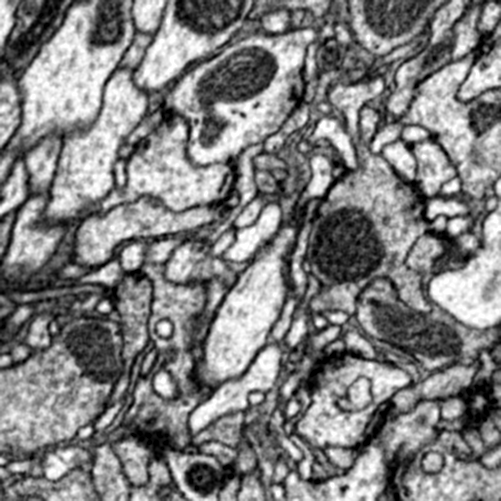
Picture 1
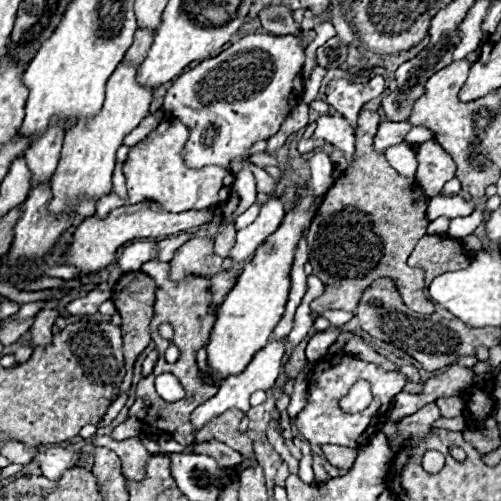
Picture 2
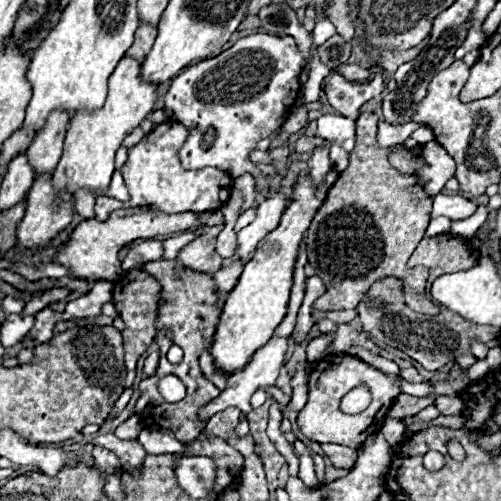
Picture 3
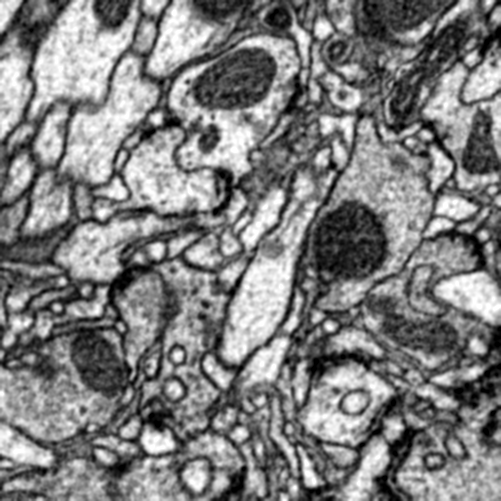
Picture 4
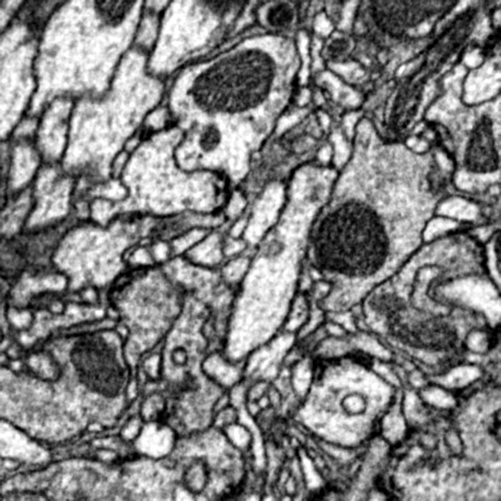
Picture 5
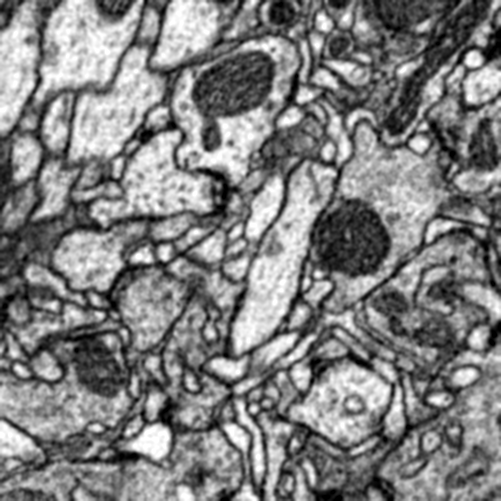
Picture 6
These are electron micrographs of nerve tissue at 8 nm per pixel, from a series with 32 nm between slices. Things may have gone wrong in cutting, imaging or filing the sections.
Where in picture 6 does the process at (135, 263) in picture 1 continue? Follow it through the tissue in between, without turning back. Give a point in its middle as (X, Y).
(165, 252)

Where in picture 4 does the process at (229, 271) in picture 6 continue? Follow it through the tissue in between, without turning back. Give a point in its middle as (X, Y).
(231, 276)

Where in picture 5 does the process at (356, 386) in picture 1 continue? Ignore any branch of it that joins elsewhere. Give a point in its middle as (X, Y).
(354, 404)

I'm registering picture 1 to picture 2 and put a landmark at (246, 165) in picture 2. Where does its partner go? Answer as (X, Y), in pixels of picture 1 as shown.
(246, 165)

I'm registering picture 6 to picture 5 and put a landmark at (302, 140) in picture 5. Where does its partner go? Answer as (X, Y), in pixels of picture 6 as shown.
(302, 140)

